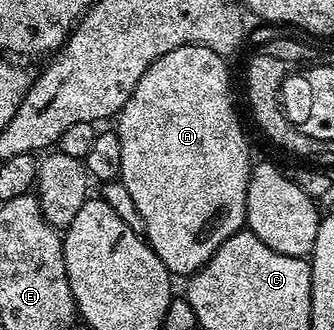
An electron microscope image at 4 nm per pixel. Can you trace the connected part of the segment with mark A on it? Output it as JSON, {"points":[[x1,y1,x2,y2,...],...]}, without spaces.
{"points":[[183,45,151,65,138,79,138,87,118,114,118,132,122,143,122,167,118,180,130,191,138,206,138,215,146,222,143,236,148,246,162,259,169,274,181,279,197,273,230,239,241,232,246,222,246,191,254,164,248,150,248,137,240,126,236,105,232,102,229,62,205,45]]}

